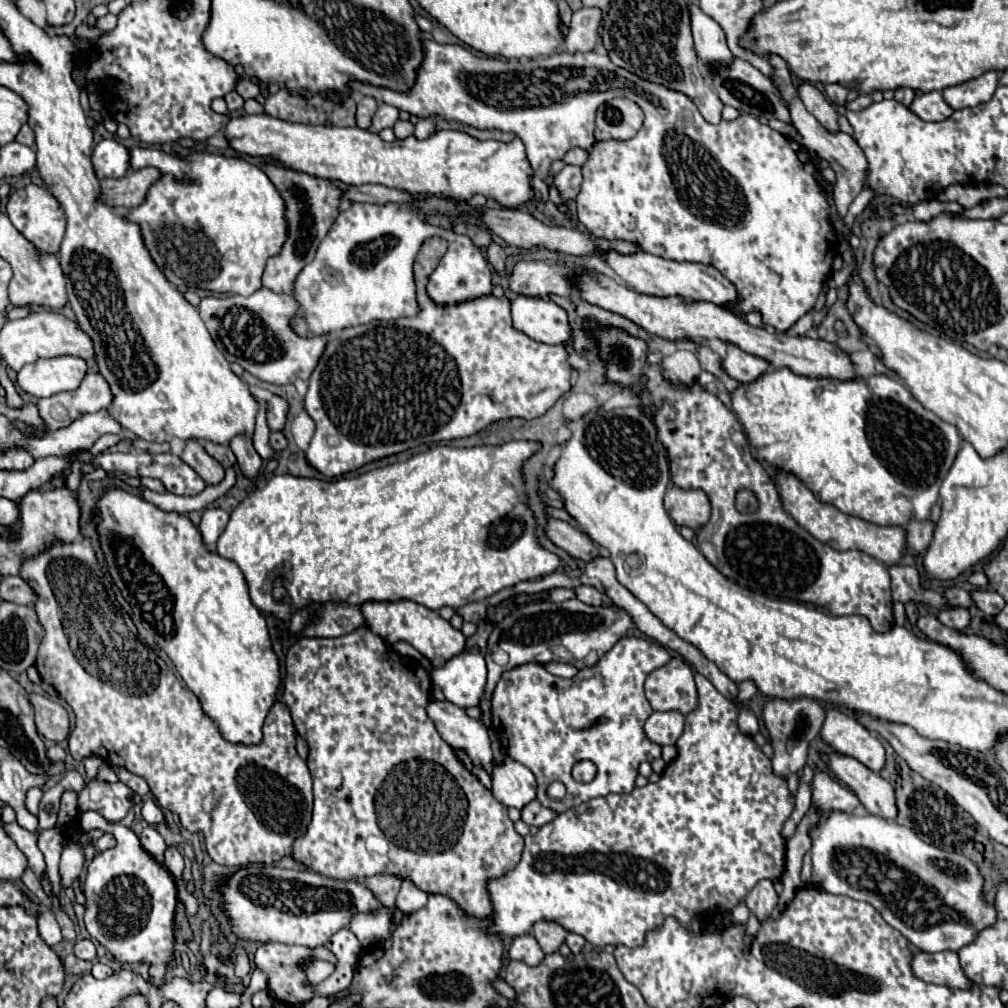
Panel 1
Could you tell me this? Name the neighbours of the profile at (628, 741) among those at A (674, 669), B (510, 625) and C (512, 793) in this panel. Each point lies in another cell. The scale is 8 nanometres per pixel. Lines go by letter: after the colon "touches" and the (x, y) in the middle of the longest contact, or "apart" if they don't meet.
A: touches (646, 679)
B: touches (523, 664)
C: touches (528, 770)

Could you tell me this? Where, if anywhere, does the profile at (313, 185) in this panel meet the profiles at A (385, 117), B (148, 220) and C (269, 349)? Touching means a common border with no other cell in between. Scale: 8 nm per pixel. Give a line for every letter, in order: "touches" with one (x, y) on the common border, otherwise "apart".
A: apart
B: touches (284, 220)
C: touches (274, 291)

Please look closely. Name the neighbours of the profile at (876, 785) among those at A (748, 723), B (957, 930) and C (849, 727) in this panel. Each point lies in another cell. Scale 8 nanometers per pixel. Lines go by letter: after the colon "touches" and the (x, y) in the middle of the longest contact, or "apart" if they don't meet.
A: apart
B: touches (879, 816)
C: touches (857, 759)

